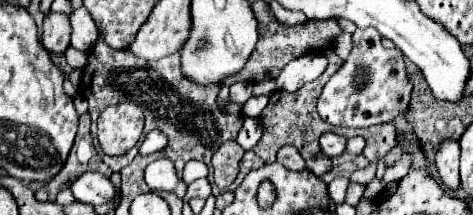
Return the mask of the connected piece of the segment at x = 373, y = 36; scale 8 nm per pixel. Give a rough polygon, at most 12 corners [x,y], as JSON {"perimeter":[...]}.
{"perimeter":[[376,28],[318,98],[330,124],[368,128],[408,108],[402,52]]}

